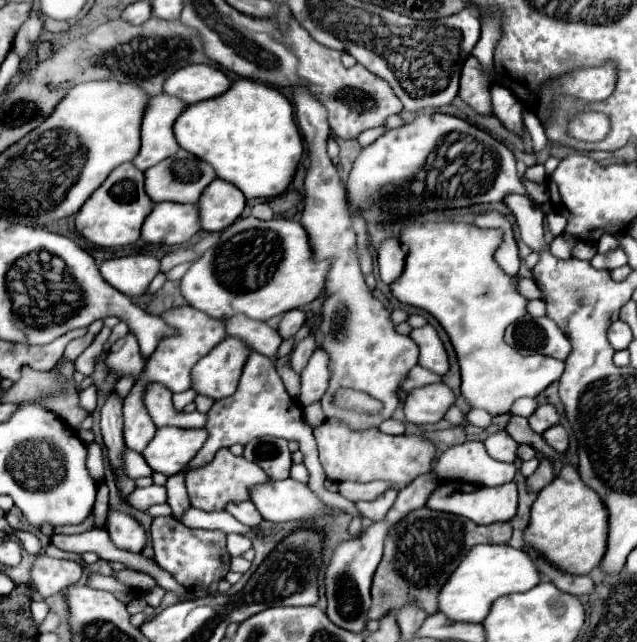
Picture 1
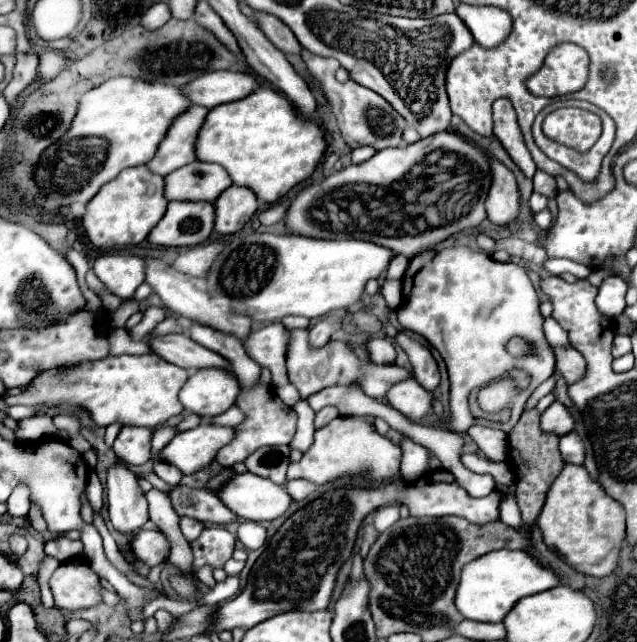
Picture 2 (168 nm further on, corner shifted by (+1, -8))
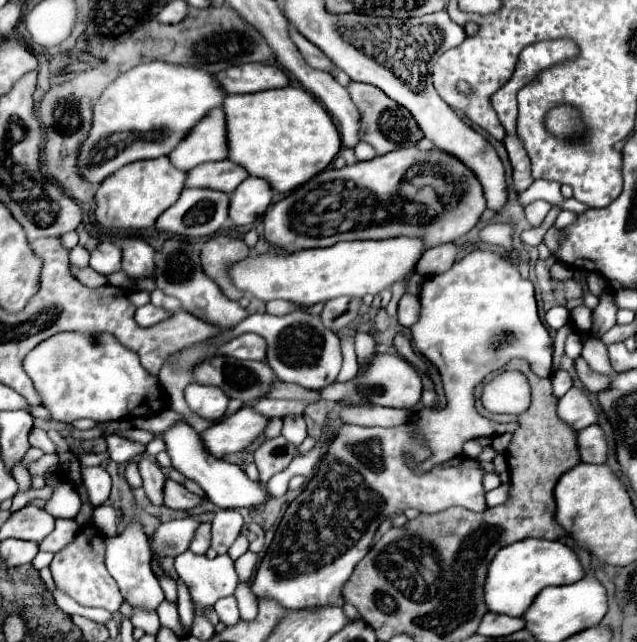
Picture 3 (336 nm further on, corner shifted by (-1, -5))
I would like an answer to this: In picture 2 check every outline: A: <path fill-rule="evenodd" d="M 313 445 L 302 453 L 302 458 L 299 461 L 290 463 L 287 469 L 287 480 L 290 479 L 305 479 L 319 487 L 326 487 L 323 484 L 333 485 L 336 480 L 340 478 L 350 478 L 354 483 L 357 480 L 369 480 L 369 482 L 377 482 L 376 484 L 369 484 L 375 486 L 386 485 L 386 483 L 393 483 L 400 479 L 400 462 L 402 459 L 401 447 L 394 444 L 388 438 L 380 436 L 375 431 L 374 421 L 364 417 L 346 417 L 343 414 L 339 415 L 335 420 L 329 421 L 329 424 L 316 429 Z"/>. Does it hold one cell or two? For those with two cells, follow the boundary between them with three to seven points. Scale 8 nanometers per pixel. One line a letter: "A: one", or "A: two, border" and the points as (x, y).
A: one

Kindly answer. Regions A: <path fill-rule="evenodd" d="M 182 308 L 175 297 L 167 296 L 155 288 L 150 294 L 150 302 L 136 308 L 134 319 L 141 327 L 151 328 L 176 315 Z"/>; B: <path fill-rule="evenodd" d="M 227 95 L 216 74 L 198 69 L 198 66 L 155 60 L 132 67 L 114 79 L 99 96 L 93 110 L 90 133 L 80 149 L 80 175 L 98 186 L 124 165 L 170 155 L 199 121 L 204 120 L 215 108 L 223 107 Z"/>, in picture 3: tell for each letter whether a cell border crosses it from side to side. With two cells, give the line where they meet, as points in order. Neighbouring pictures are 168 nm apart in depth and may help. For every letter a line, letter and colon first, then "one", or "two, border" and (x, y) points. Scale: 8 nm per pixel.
A: two, border (149, 302), (162, 308), (176, 309), (178, 311)
B: one

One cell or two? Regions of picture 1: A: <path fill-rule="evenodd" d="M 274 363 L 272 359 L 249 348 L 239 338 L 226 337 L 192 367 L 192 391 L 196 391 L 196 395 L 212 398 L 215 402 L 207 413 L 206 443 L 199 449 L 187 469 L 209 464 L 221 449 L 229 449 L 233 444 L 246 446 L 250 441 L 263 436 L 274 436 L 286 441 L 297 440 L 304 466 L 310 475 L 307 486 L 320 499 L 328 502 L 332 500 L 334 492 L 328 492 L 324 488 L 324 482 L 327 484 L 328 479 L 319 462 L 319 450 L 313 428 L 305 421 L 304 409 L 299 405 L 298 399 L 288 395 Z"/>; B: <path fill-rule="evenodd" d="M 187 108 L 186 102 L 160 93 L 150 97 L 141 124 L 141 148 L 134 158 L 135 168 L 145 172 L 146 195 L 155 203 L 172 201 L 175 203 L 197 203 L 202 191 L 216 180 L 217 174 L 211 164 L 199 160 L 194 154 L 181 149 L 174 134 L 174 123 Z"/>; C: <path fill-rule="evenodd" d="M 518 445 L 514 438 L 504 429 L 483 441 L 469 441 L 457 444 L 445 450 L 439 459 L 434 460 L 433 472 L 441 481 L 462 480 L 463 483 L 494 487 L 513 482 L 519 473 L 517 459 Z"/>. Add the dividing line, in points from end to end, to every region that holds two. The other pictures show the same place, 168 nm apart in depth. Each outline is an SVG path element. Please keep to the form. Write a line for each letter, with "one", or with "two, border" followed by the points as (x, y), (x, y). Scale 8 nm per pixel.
A: two, border (251, 349), (247, 353), (236, 389), (230, 395), (215, 401)
B: two, border (180, 149), (162, 159), (144, 171)
C: two, border (483, 441), (485, 450), (490, 456), (498, 460), (517, 463)

